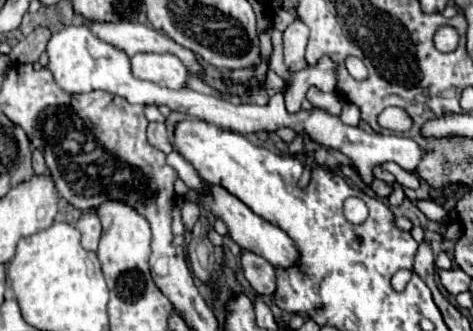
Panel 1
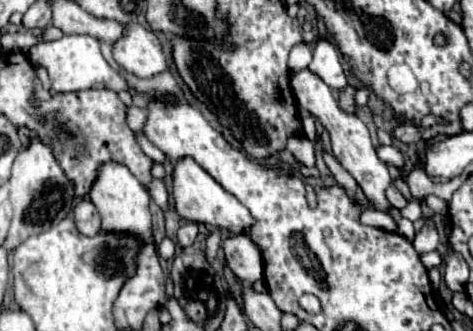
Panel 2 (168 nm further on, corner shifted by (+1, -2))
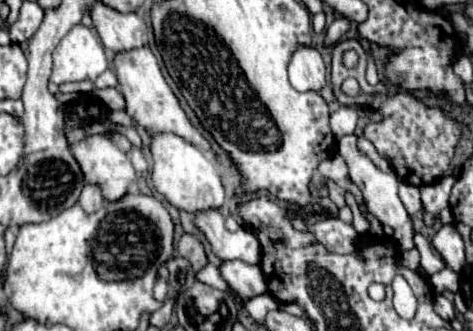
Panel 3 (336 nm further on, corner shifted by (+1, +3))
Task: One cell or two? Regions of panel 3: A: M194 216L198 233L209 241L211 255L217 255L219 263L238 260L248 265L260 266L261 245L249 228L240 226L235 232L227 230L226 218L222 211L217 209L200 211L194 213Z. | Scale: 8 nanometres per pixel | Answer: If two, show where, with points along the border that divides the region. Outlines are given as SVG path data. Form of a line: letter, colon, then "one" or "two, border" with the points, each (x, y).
A: one

